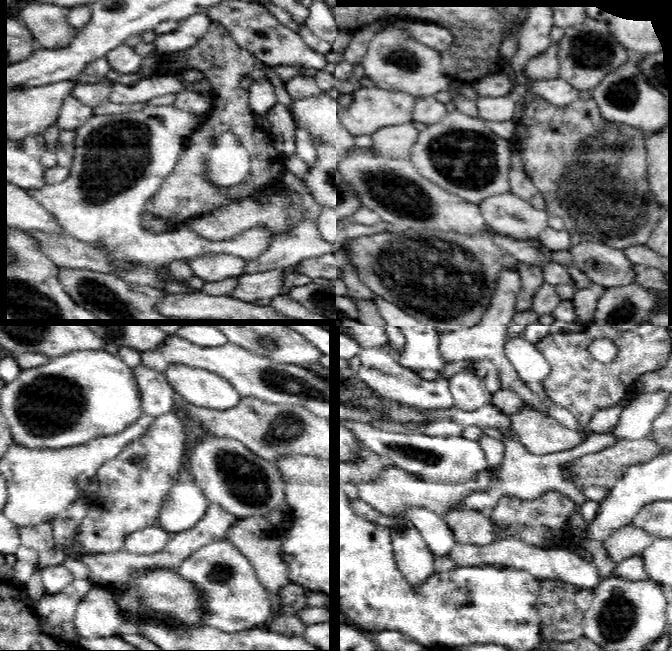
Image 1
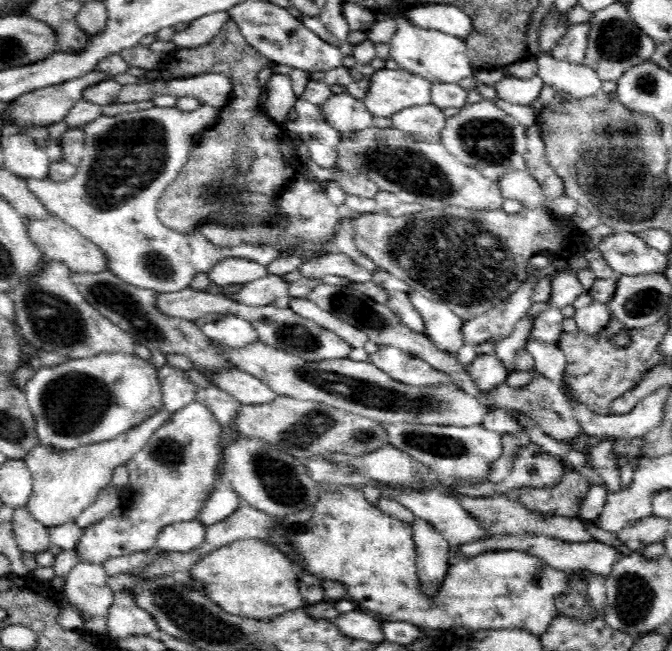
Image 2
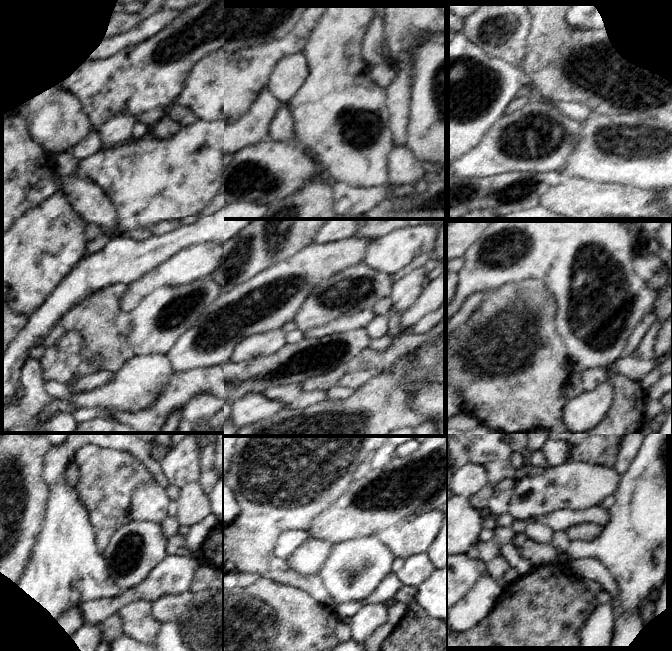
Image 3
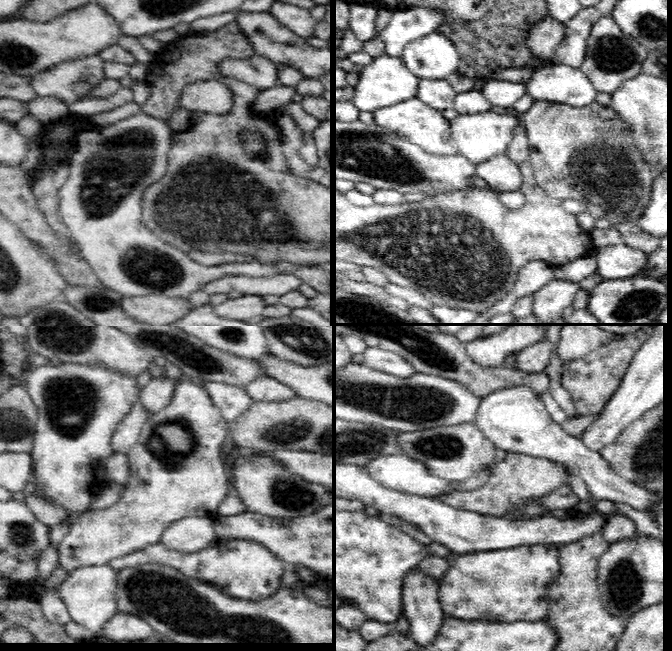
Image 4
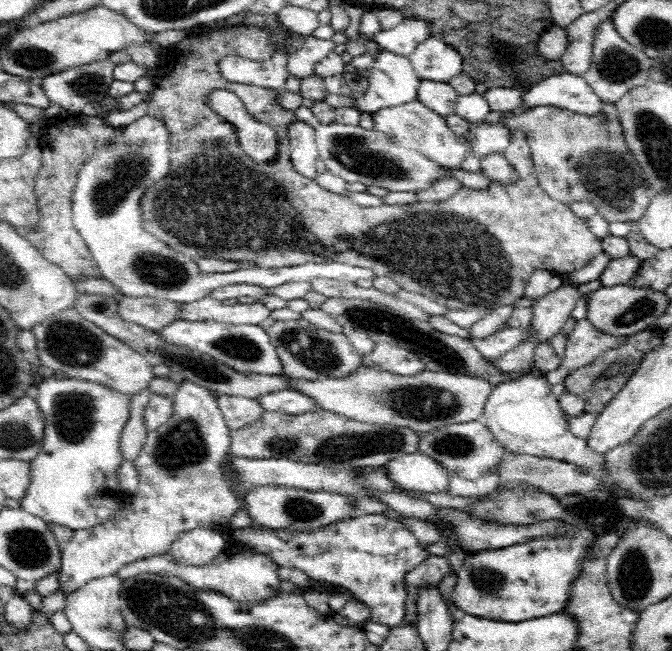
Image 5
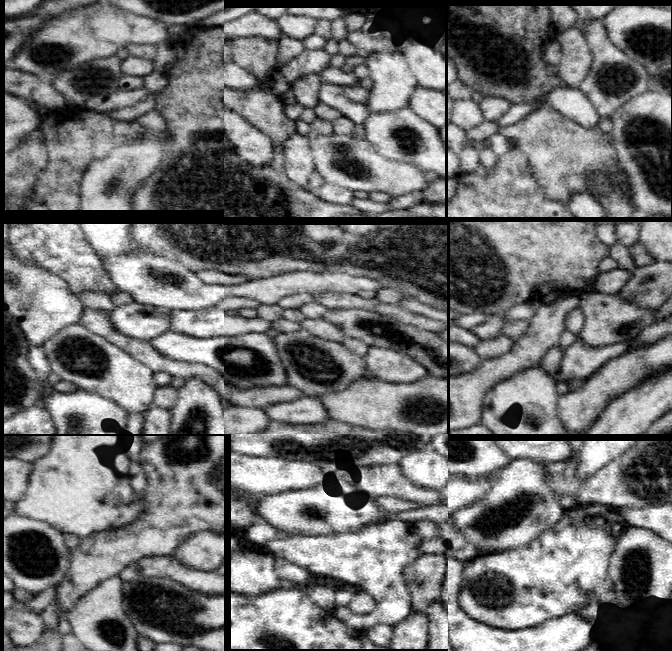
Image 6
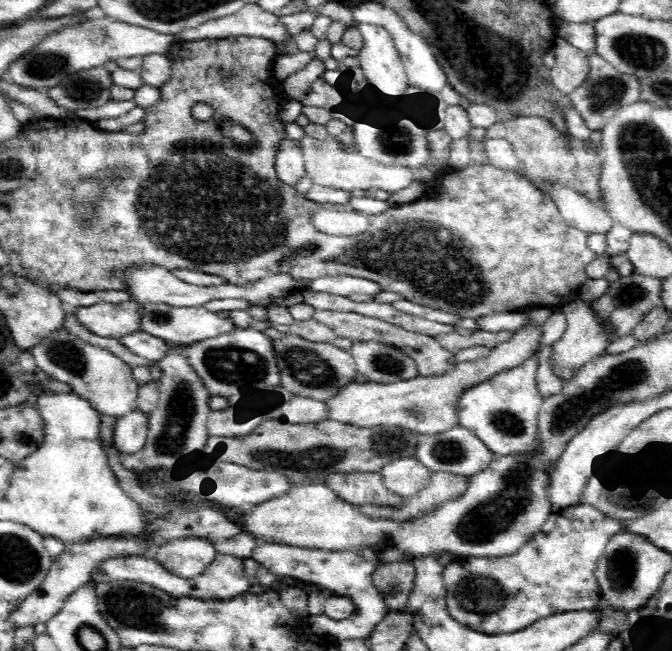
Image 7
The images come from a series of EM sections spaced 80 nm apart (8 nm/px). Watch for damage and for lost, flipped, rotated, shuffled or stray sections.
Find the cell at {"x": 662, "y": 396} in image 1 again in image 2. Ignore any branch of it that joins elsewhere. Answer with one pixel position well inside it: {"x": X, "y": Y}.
{"x": 648, "y": 414}

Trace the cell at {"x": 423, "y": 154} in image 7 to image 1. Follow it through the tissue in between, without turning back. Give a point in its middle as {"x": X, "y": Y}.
{"x": 396, "y": 142}

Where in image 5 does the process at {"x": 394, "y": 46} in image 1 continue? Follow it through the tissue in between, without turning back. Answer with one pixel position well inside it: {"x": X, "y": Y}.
{"x": 434, "y": 60}

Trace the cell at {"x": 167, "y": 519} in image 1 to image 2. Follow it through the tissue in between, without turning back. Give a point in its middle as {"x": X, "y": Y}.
{"x": 223, "y": 503}

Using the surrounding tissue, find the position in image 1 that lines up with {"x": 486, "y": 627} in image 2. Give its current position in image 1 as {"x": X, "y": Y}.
{"x": 469, "y": 637}

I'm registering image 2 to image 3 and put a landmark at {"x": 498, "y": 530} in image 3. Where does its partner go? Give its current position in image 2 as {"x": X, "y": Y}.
{"x": 361, "y": 57}

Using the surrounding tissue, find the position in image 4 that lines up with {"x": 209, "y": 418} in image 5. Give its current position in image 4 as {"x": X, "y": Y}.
{"x": 205, "y": 410}

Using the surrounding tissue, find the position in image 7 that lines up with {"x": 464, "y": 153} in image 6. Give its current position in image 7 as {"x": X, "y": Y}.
{"x": 456, "y": 155}

